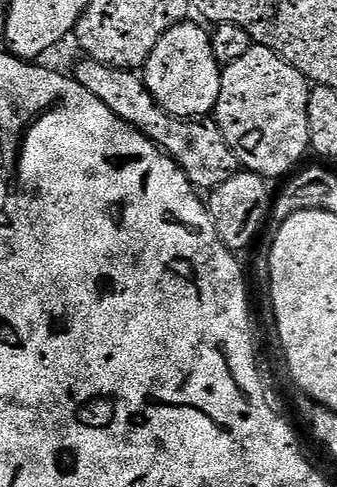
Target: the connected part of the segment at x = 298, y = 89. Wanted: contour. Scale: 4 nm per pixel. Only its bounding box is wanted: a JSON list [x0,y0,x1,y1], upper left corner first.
[214,45,310,180]

